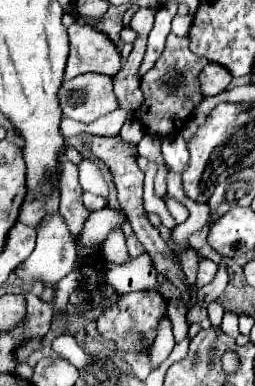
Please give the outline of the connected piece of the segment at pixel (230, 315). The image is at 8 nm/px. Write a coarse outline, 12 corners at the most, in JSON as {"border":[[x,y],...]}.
{"border":[[226,312],[222,332],[230,338],[238,336],[238,316]]}

